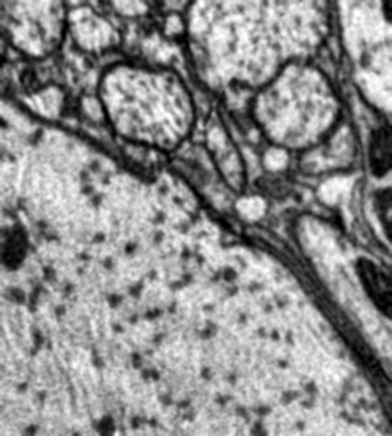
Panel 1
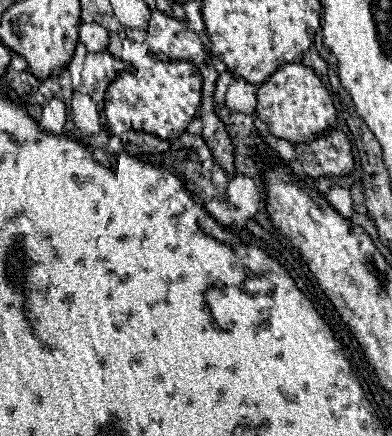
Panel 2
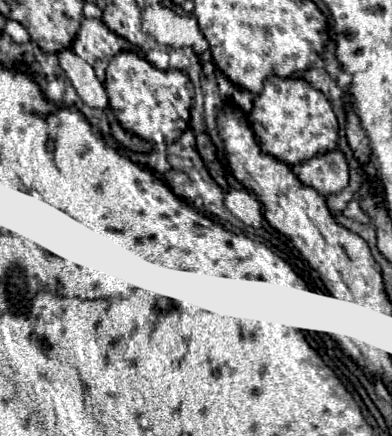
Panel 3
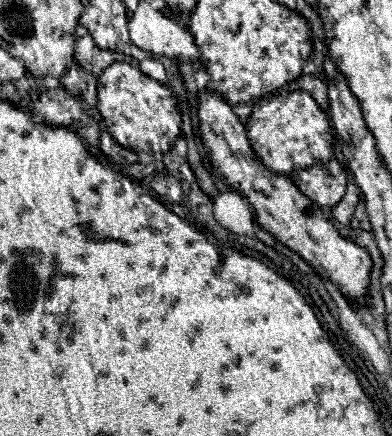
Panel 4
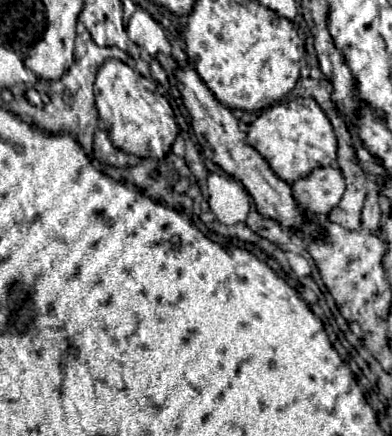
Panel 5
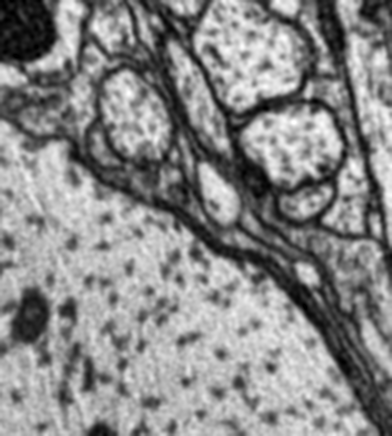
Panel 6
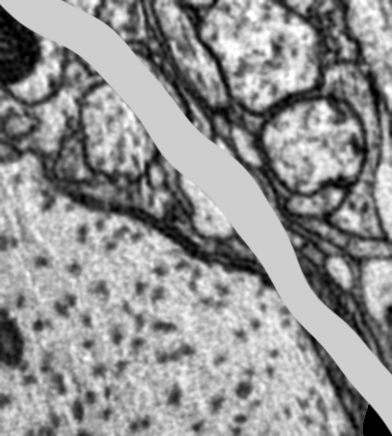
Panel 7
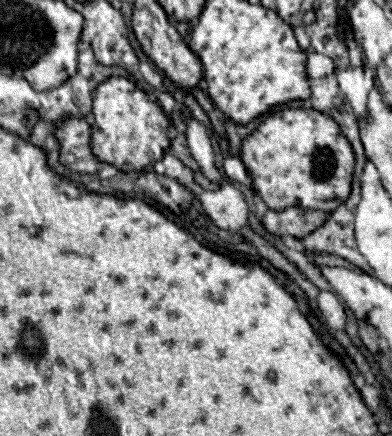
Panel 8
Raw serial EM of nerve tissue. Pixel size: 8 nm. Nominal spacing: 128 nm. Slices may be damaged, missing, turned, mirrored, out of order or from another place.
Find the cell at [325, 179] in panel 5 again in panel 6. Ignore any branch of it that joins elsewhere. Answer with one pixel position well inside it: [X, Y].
[302, 207]

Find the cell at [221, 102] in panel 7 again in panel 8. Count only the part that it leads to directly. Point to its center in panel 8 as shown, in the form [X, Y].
[160, 40]

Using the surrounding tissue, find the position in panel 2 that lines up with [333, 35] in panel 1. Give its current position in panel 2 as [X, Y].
[321, 27]

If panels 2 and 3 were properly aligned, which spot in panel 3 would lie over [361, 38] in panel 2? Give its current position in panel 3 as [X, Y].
[381, 58]

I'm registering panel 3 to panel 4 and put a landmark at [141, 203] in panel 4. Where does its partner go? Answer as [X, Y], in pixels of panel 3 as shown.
[143, 190]

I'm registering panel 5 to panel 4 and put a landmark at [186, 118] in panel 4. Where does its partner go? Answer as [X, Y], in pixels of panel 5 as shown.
[186, 117]

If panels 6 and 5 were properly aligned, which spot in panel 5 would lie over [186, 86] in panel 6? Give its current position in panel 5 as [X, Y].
[183, 85]

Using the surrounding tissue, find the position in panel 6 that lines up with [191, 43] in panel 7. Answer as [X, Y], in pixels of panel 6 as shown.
[181, 56]

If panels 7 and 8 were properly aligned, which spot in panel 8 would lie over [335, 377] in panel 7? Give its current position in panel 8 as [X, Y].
[351, 366]

